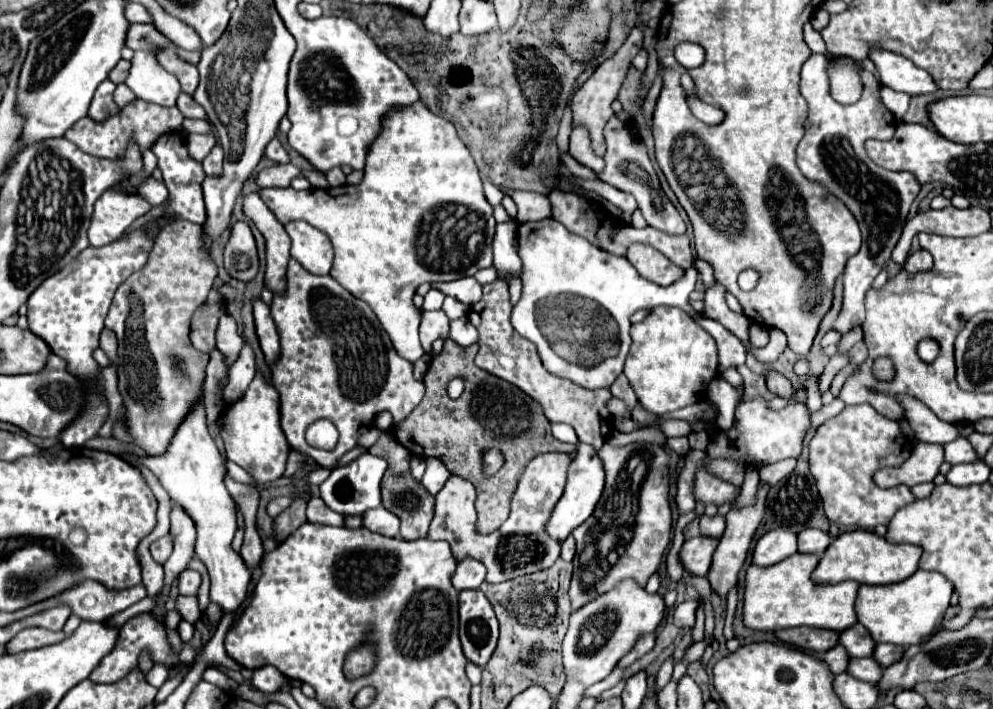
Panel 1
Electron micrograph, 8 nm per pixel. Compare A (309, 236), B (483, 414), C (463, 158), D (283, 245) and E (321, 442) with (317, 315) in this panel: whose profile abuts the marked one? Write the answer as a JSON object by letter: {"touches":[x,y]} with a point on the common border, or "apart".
{"A":{"touches":[306,269]},"B":{"touches":[416,405]},"C":{"touches":[374,314]},"D":{"touches":[285,278]},"E":{"touches":[319,447]}}

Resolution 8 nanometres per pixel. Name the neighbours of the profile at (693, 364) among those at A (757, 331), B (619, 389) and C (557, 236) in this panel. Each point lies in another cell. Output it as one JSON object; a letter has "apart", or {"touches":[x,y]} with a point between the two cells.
{"A":"apart","B":{"touches":[631,387]},"C":{"touches":[675,307]}}

